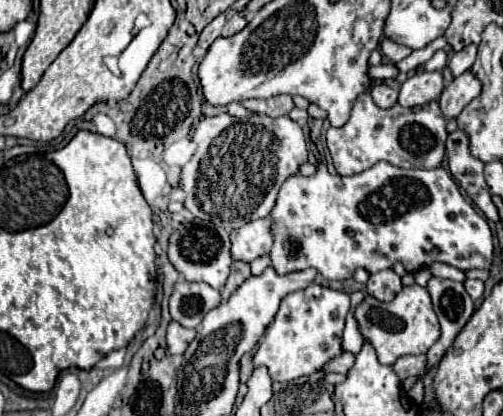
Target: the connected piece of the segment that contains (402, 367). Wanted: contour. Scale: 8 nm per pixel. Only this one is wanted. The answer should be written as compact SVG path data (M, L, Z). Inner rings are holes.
M405 355L405 357L399 357L395 363L393 363L393 371L399 379L405 379L405 377L413 377L413 375L421 375L423 367L425 367L425 355Z

